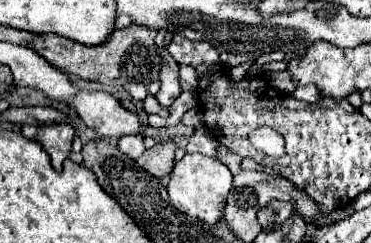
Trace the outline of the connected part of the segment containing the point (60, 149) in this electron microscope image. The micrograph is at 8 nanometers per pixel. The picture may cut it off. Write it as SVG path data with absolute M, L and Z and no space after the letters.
M50 122L50 124L24 124L22 134L28 138L38 140L44 150L52 158L52 166L60 172L62 162L70 156L72 152L72 140L76 136L76 130L68 122Z

